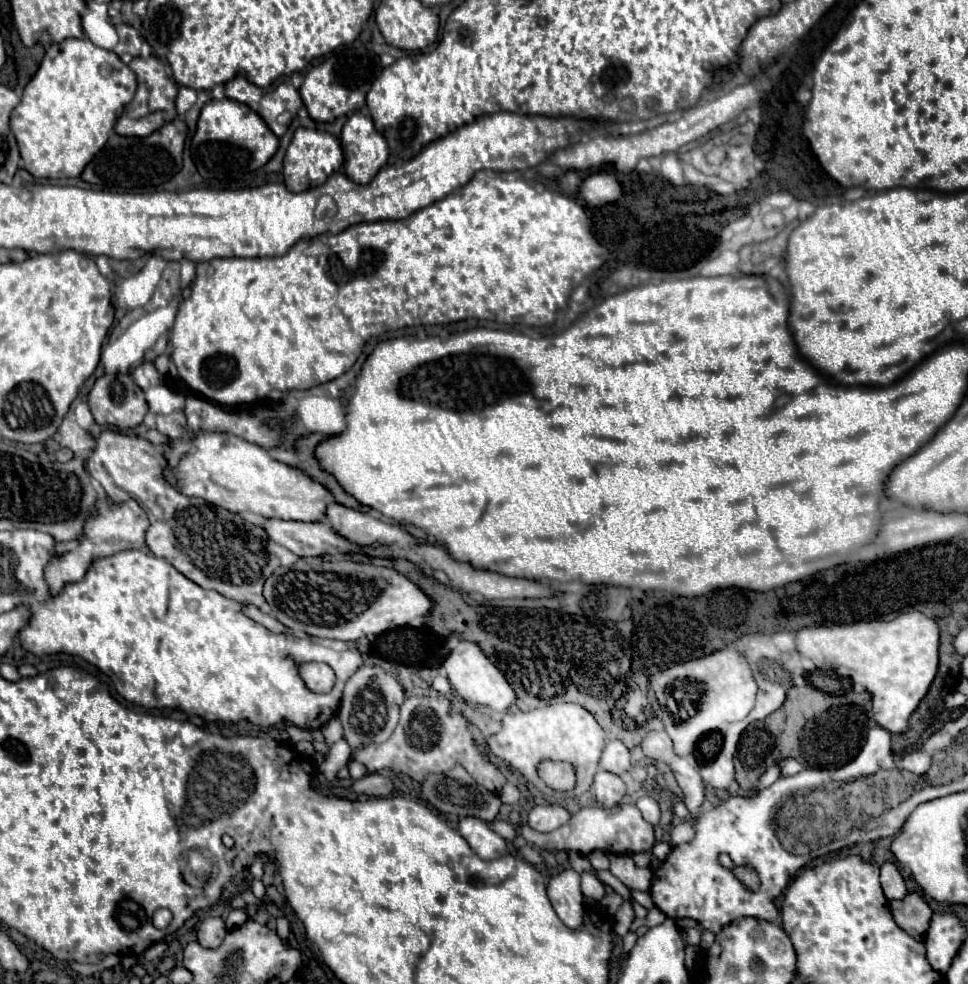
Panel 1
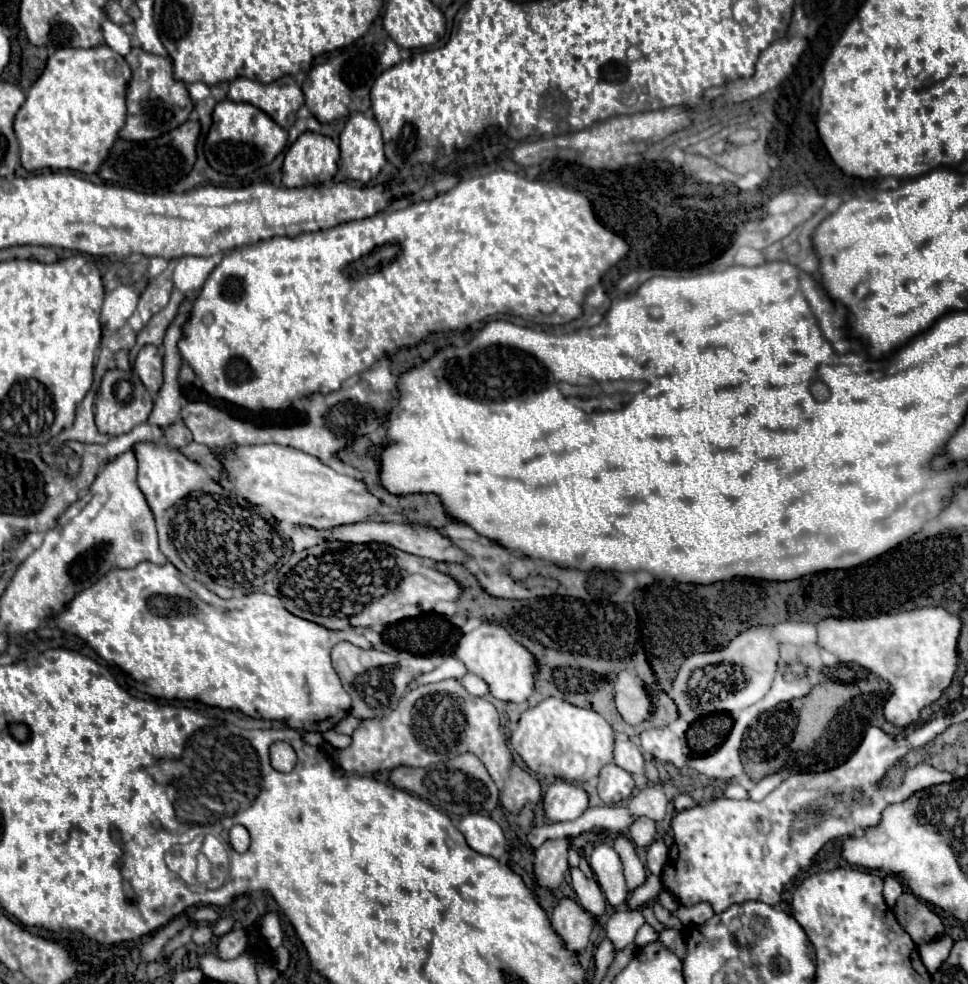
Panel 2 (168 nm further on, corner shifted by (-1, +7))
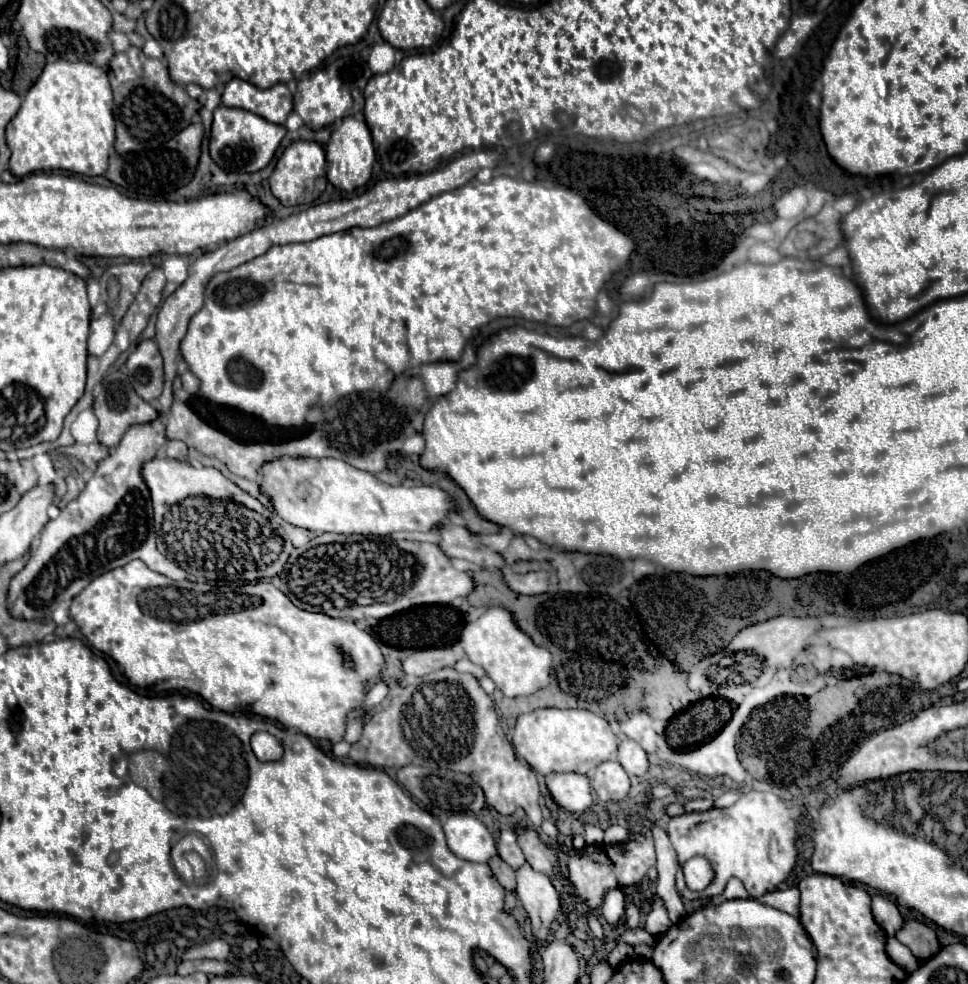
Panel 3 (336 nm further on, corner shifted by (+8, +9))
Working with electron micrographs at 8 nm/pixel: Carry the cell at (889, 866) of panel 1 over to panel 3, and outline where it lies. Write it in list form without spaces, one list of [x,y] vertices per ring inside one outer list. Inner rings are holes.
[[[887,894],[873,896],[871,908],[875,912],[875,920],[879,920],[879,924],[883,924],[883,928],[887,928],[887,936],[893,936],[903,926],[903,918],[901,918],[895,902]]]

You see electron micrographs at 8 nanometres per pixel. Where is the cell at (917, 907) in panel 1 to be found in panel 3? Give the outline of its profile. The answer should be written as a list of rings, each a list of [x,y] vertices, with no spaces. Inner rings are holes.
[[[919,920],[905,922],[895,932],[895,938],[901,944],[905,944],[907,948],[911,948],[911,952],[917,960],[927,960],[927,958],[935,956],[935,952],[939,952],[939,948],[941,948],[941,944],[935,936],[935,930]]]

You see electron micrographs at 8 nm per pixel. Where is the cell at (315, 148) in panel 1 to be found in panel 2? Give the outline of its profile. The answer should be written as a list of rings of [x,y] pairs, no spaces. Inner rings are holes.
[[[304,132],[284,156],[282,184],[286,188],[328,184],[336,176],[338,156],[340,150],[332,138]]]

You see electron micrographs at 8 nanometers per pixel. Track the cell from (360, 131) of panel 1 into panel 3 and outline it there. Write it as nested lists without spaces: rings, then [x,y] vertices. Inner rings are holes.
[[[355,116],[343,118],[331,132],[331,140],[325,146],[325,152],[327,152],[327,178],[333,186],[341,190],[355,190],[367,184],[367,180],[371,178],[375,148],[371,140],[371,130],[363,118],[355,118]]]

